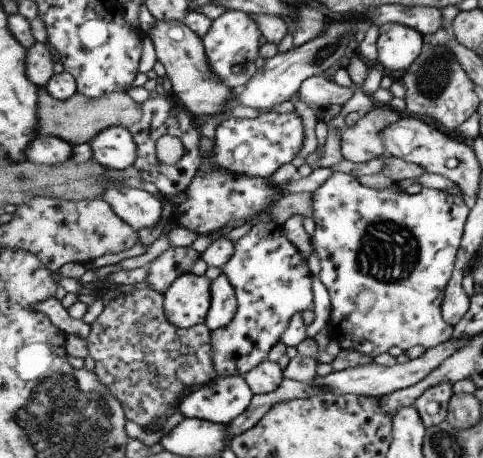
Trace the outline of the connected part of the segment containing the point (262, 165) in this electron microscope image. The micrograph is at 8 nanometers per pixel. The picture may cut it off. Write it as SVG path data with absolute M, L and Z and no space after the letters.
M273 110L258 118L229 117L218 128L212 162L238 176L270 179L282 166L294 162L296 156L302 154L304 138L306 124L298 112L279 113Z

